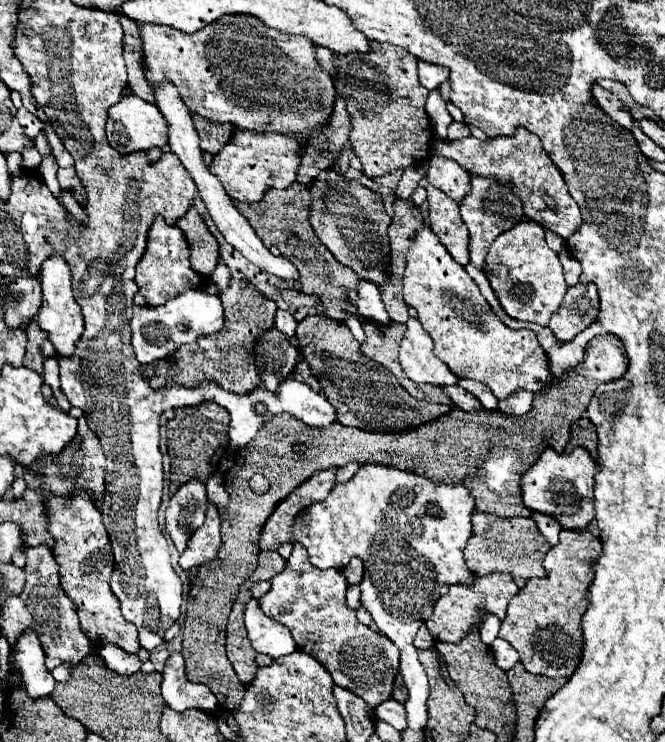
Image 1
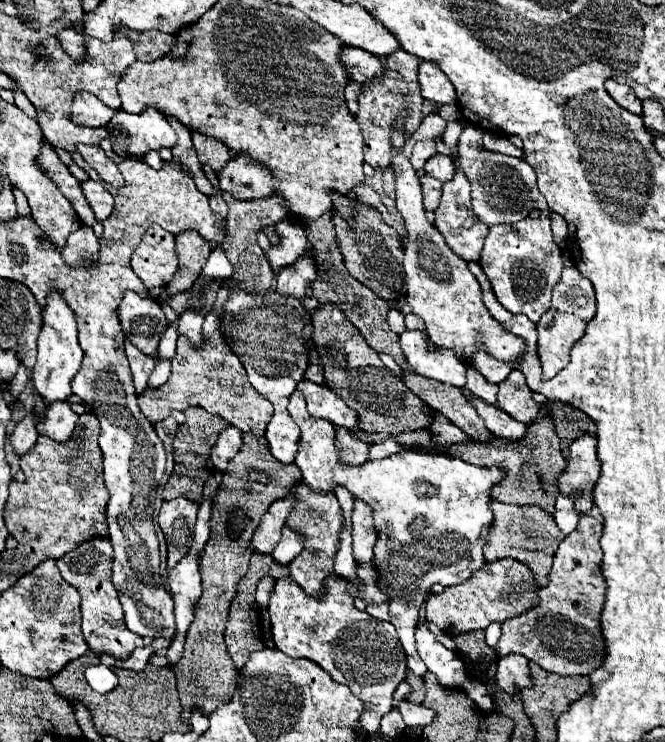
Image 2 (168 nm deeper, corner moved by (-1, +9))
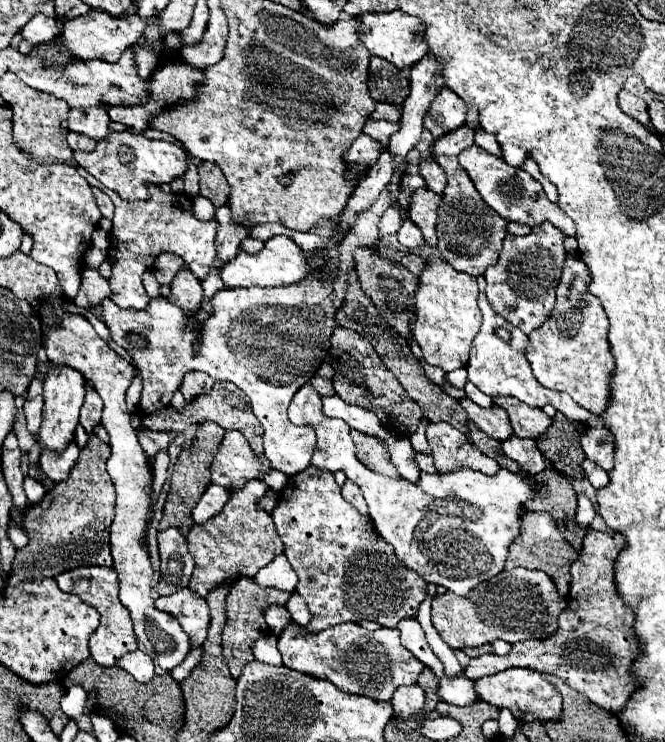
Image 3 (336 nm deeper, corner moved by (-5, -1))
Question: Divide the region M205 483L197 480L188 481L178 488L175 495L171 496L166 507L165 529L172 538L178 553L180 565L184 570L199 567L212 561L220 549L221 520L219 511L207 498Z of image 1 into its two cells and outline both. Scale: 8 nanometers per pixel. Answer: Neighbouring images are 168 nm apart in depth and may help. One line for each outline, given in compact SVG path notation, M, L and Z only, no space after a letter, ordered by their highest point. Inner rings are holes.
M188 481L171 496L166 507L165 529L178 553L185 553L194 531L206 523L207 498L205 483Z
M211 502L207 503L206 523L194 531L185 553L180 554L180 565L184 570L199 567L212 561L220 549L221 520L219 511Z

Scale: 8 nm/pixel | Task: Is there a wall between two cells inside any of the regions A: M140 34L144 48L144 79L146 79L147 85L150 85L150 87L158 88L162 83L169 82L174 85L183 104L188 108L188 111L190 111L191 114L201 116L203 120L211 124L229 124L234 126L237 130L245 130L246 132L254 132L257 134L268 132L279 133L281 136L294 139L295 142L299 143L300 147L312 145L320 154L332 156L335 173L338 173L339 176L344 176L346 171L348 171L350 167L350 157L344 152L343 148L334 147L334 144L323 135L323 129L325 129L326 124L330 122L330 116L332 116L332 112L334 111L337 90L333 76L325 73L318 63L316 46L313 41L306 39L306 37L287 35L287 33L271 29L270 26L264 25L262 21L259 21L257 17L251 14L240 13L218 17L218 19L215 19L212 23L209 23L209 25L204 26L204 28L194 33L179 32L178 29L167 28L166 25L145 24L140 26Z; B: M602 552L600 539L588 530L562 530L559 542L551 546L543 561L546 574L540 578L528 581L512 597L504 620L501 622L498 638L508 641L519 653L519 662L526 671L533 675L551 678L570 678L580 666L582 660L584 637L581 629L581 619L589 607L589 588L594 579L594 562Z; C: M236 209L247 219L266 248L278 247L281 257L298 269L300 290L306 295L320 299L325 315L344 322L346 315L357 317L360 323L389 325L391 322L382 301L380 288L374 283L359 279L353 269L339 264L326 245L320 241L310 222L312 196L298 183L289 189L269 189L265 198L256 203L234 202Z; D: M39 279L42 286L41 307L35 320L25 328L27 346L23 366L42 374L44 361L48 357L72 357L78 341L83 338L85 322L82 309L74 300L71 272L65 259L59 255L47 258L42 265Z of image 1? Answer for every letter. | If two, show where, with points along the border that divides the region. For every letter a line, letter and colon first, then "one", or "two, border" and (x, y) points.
A: one
B: one
C: two, border (361, 280), (358, 283), (357, 289), (357, 308), (369, 321)
D: two, border (35, 319), (38, 327), (53, 346), (55, 355)

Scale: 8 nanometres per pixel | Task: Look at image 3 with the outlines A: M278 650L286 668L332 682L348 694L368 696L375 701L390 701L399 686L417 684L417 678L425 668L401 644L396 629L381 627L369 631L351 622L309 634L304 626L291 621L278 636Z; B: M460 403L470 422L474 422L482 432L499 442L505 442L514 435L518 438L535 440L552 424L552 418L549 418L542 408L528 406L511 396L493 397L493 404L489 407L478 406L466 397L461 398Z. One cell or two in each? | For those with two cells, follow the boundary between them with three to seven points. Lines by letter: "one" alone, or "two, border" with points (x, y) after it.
A: one
B: two, border (493, 403), (499, 405), (507, 414), (514, 434)

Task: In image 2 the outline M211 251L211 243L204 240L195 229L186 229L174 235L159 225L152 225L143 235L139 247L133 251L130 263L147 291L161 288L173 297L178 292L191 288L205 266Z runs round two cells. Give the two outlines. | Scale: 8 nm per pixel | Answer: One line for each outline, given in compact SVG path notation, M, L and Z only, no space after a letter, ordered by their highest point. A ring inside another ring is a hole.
M152 225L143 235L139 247L133 251L130 258L131 268L142 280L147 291L153 288L166 290L167 285L179 270L179 255L176 251L175 235L159 225Z
M195 229L179 232L175 235L175 241L179 255L179 270L166 287L170 297L191 288L212 251L211 243L204 240Z

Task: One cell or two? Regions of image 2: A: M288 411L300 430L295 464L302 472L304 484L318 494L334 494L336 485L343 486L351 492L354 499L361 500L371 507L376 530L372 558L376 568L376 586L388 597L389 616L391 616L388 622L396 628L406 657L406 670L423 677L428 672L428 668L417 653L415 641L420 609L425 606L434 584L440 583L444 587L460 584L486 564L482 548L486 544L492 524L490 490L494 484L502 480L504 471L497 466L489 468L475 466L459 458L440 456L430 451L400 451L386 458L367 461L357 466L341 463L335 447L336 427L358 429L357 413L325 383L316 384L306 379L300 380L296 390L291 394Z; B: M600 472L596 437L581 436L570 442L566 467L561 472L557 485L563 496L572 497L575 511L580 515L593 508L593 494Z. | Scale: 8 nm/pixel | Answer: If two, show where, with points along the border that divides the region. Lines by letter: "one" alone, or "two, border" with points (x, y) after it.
A: two, border (296, 390), (305, 400), (306, 410), (311, 415), (329, 419), (336, 426)
B: one

